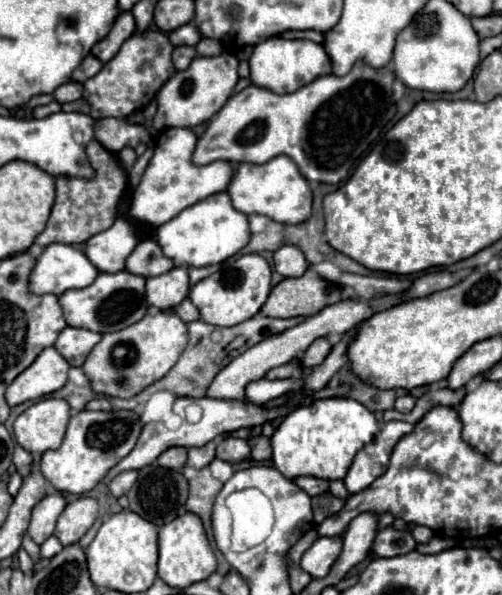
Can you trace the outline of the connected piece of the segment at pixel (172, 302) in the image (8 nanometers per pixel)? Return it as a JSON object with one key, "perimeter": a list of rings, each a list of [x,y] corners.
{"perimeter":[[[172,268],[170,272],[154,278],[146,278],[146,300],[148,304],[168,310],[180,304],[190,292],[188,268]]]}

